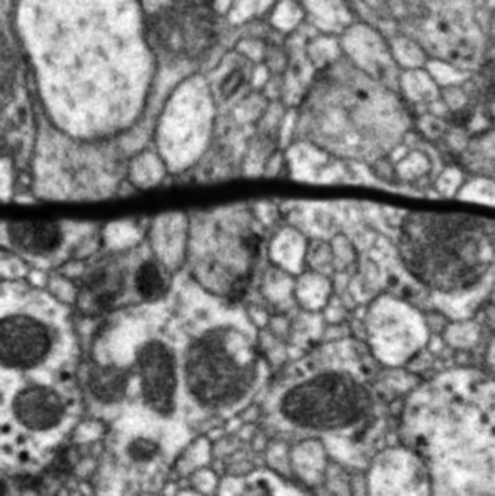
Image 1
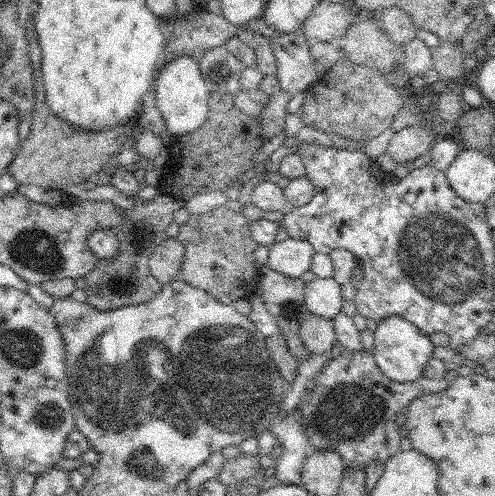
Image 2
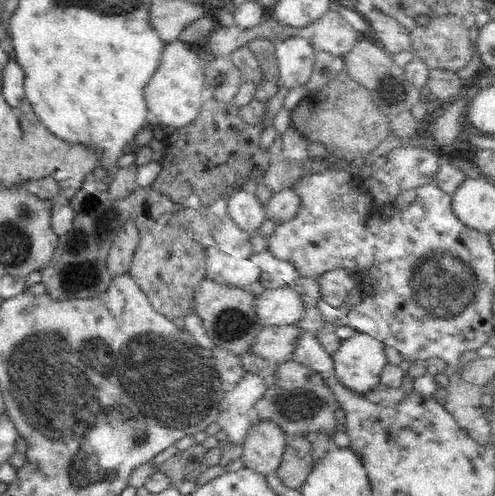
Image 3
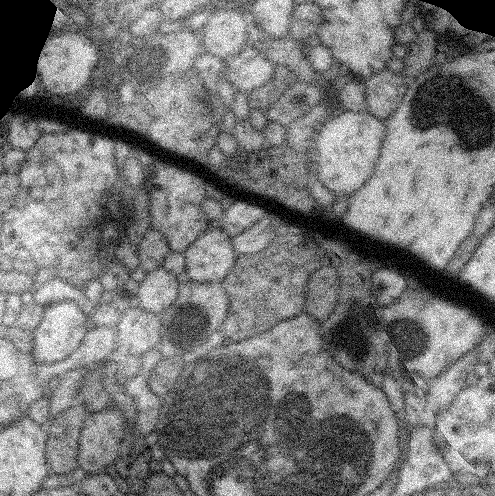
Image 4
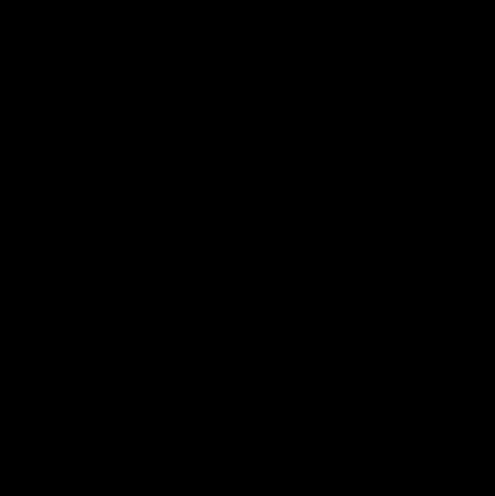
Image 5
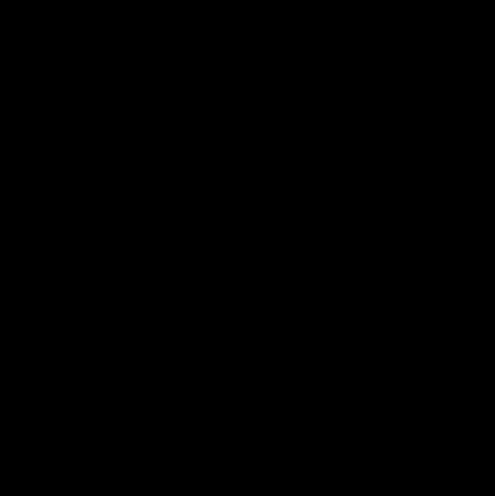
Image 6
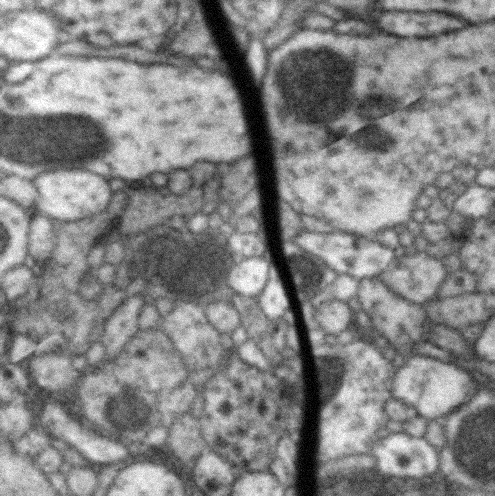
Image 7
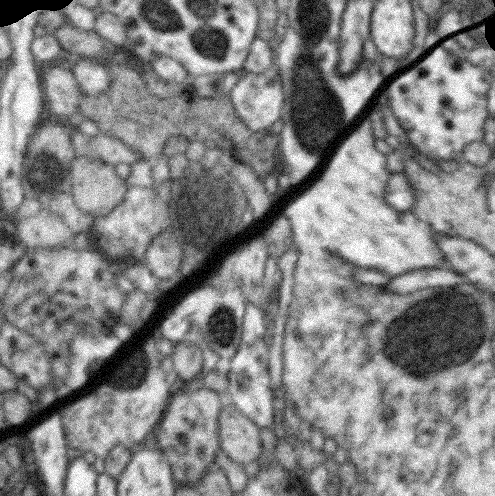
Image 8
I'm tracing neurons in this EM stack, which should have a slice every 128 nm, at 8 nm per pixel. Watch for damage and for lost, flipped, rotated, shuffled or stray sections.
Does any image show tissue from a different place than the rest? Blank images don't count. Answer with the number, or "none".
none

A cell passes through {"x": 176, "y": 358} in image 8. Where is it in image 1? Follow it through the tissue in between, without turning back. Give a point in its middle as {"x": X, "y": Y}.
{"x": 304, "y": 330}

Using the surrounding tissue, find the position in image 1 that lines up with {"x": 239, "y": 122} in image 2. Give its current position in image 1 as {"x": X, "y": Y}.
{"x": 243, "y": 140}

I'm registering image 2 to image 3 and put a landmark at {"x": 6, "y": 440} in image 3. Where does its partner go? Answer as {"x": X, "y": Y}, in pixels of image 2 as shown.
{"x": 66, "y": 444}

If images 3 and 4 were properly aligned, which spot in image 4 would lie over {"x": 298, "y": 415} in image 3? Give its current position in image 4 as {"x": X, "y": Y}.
{"x": 84, "y": 402}

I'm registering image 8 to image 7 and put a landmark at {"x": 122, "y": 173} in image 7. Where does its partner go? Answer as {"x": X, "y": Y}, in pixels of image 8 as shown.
{"x": 280, "y": 143}

